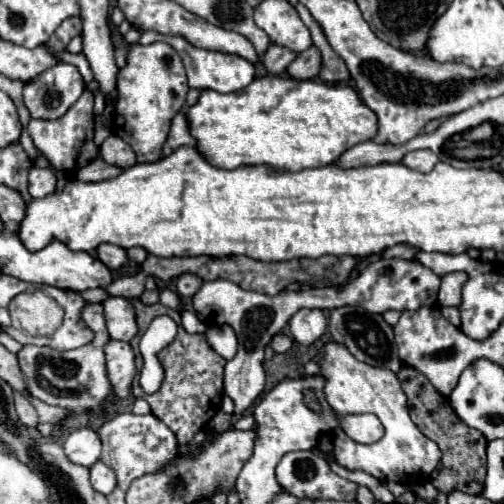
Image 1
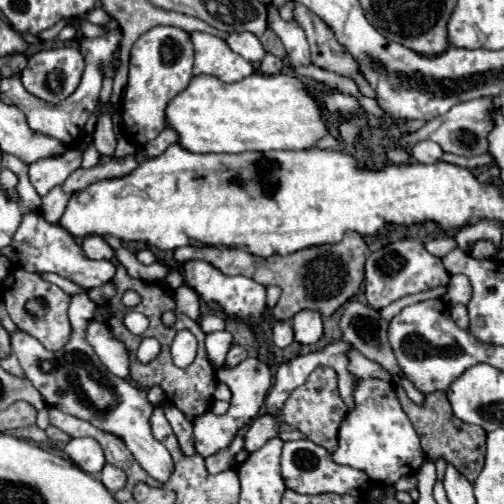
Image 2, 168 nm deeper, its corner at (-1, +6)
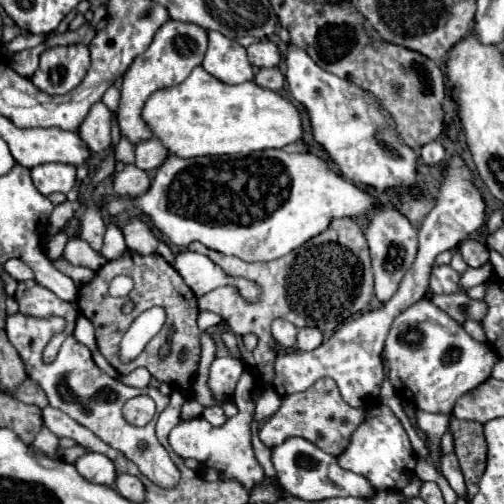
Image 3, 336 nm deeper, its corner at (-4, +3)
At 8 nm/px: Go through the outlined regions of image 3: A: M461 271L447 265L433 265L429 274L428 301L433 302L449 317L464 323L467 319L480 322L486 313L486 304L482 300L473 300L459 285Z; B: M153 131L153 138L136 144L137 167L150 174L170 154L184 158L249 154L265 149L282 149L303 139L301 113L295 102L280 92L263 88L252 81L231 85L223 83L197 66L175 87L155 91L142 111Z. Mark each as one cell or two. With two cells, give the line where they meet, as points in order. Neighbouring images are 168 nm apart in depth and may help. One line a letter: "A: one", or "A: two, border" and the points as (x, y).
A: two, border (464, 291), (437, 293), (431, 294), (428, 297)
B: two, border (153, 136), (163, 144), (170, 153)

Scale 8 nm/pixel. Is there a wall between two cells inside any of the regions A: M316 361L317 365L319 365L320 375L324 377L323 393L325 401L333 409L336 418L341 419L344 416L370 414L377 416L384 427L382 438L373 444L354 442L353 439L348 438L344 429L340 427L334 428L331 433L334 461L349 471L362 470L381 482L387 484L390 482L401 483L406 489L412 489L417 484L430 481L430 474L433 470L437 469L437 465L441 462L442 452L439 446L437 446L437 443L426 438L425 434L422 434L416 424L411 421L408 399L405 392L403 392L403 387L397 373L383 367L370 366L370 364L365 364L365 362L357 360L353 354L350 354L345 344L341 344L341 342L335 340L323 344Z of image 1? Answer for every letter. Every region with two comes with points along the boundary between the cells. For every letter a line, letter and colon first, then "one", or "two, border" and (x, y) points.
A: one

